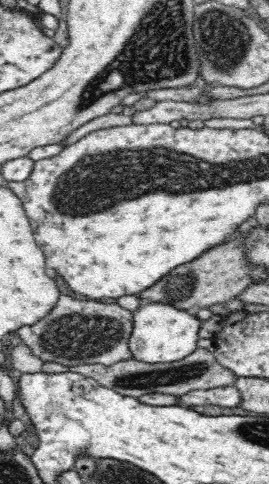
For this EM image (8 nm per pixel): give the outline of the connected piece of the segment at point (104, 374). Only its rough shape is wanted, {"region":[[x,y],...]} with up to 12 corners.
{"region":[[207,349],[150,364],[132,358],[78,364],[121,395],[235,386],[237,376]]}

